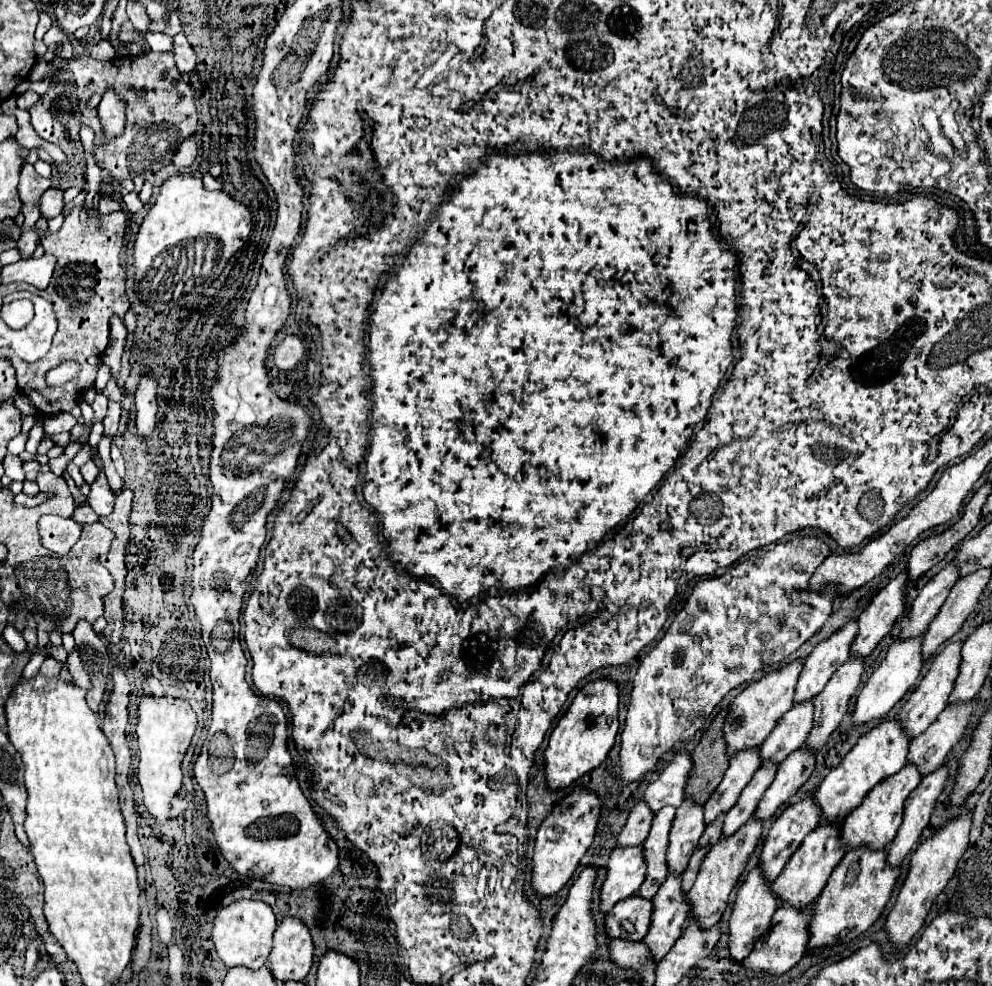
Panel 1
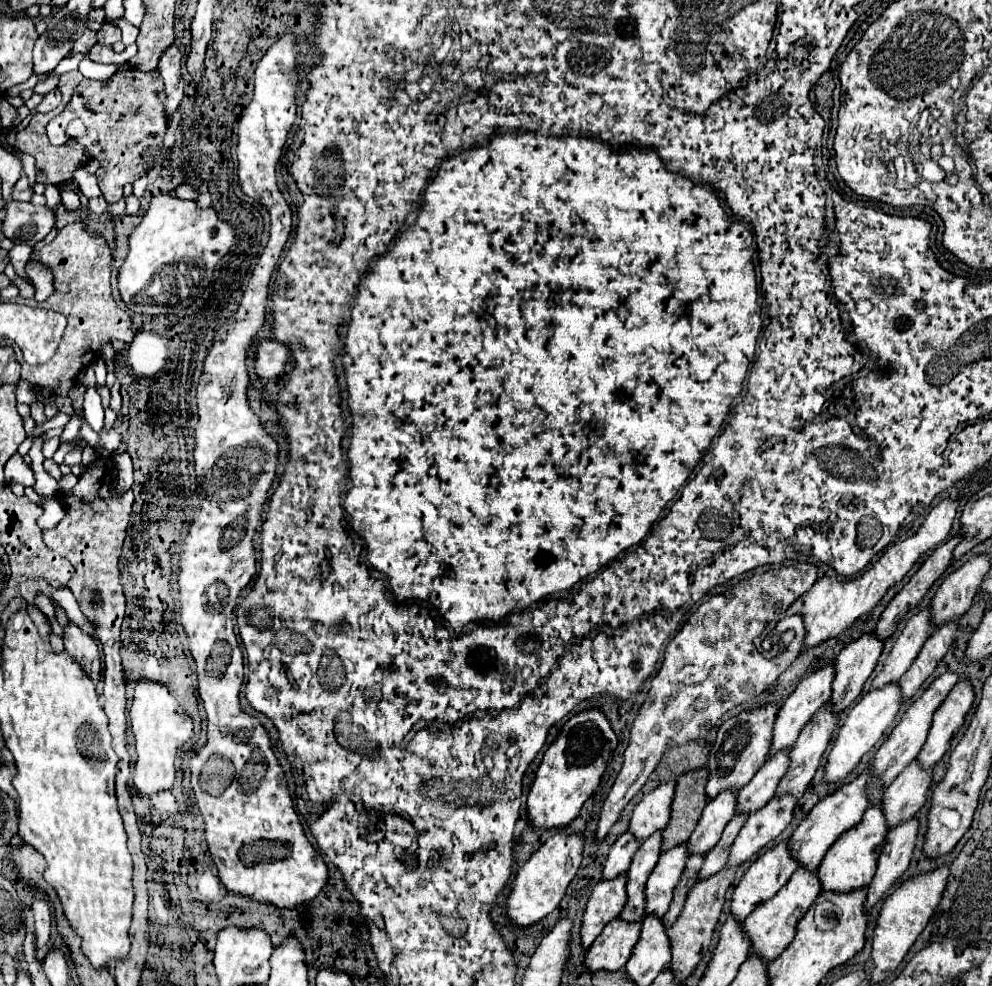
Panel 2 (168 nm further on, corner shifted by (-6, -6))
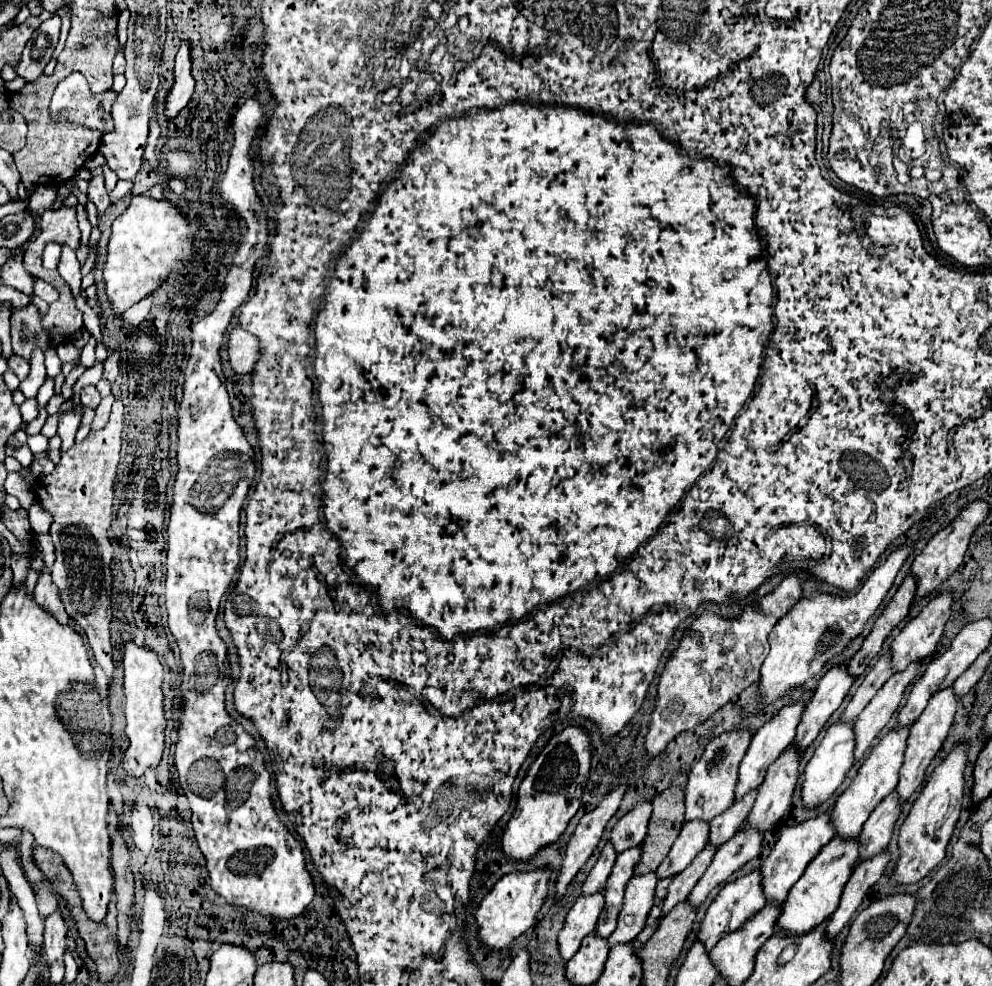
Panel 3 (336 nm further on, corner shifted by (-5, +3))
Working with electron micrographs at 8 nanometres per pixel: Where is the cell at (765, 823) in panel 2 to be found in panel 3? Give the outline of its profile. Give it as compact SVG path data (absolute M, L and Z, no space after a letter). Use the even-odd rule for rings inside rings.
M739 830L735 834L735 838L725 842L717 850L717 854L715 854L713 862L709 864L709 868L705 870L705 874L699 878L697 886L687 896L687 904L695 906L695 908L701 906L713 888L727 882L729 876L733 872L737 872L745 862L759 856L761 840L763 840L763 834L759 834L755 830Z

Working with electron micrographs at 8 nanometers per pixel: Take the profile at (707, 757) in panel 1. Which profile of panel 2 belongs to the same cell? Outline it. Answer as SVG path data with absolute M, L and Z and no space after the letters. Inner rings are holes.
M708 767L694 769L678 777L672 803L672 819L664 829L662 851L688 841L688 835L692 835L692 831L696 829L696 823L700 821L700 815L708 803L704 783L708 783Z

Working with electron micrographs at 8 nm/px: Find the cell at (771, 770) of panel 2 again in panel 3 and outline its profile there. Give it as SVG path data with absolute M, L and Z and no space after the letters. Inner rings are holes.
M755 790L751 794L747 794L743 800L729 806L729 810L725 810L723 814L719 814L717 818L713 818L709 822L709 844L713 848L719 848L723 842L727 842L735 836L735 832L741 828L743 820L749 814L753 800L755 800Z

